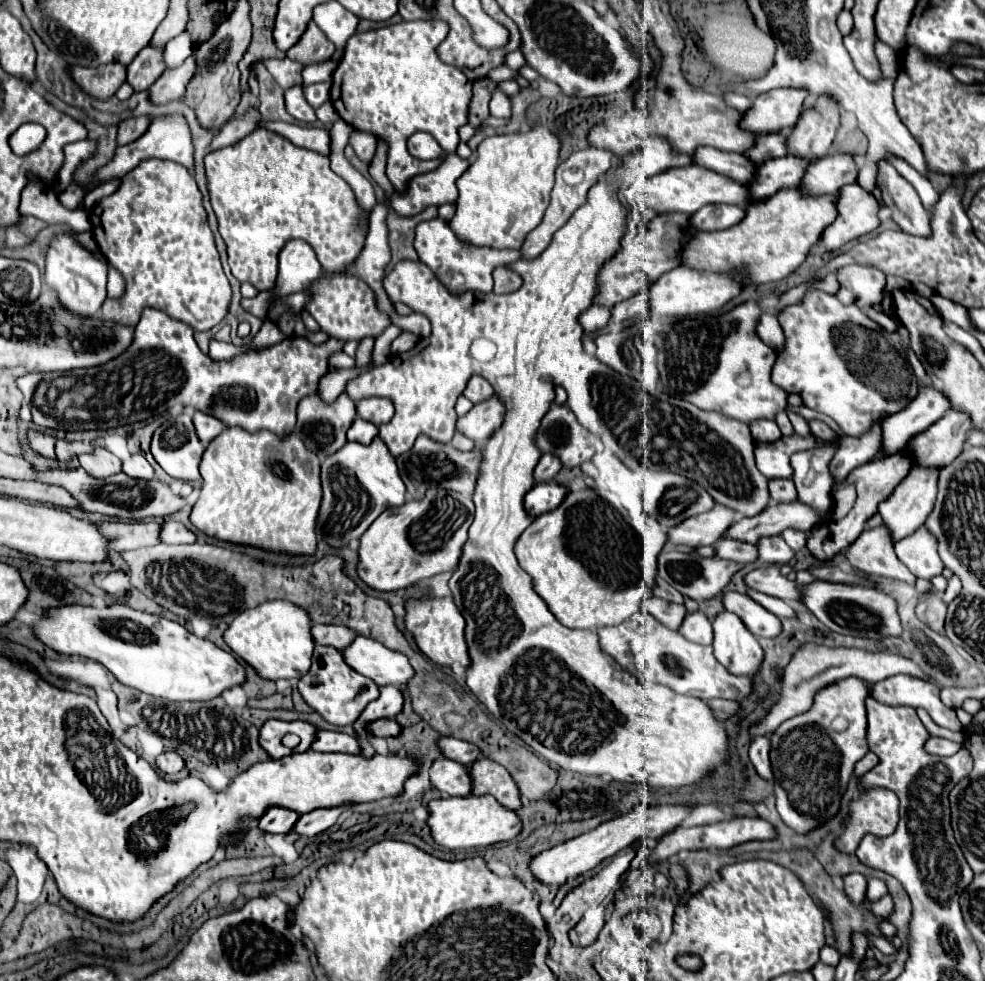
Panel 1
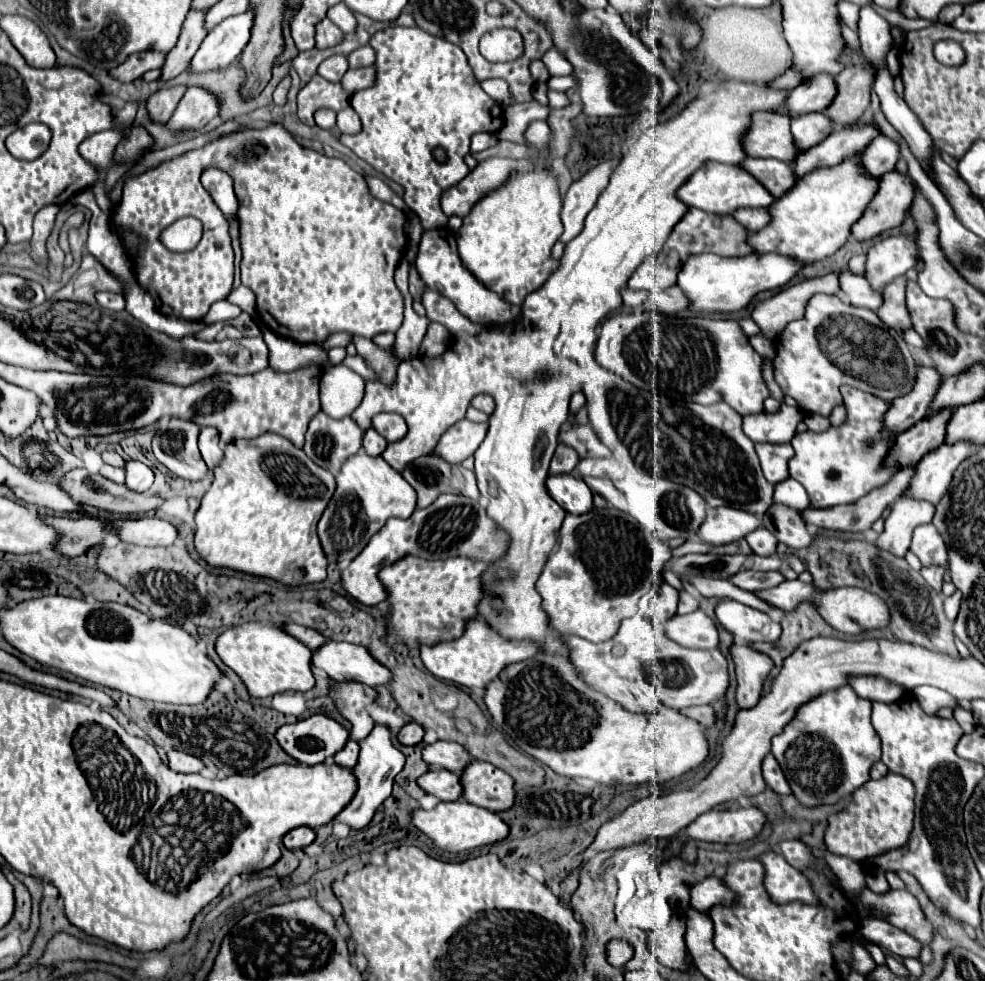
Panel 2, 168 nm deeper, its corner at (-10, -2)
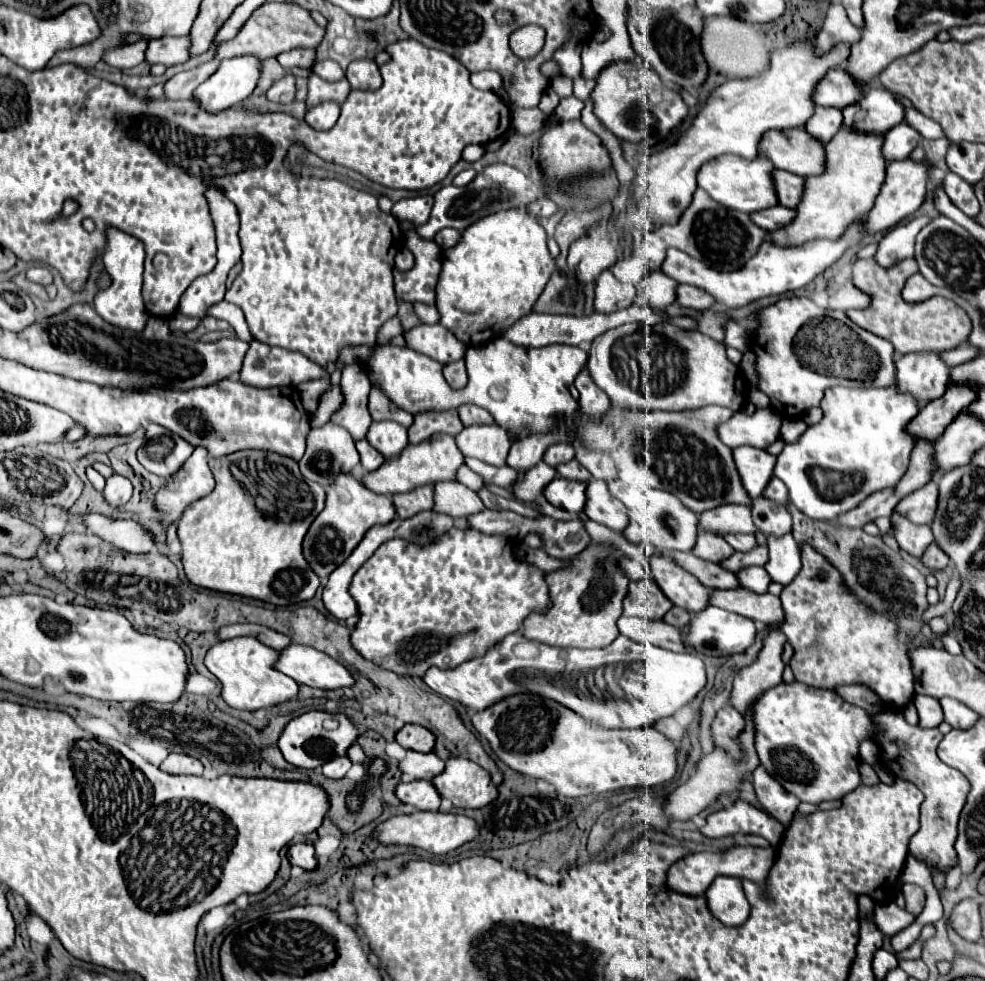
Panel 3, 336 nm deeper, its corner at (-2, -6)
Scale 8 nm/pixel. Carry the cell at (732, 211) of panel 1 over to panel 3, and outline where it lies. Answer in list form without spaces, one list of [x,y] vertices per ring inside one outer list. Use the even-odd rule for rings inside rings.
[[[781,204],[751,214],[751,220],[753,220],[759,228],[763,228],[765,232],[775,232],[777,228],[787,226],[793,218],[795,218],[795,210],[785,208],[785,206],[781,206]]]

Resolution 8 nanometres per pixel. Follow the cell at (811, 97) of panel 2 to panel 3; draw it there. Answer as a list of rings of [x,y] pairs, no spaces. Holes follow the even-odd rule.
[[[831,68],[829,74],[817,84],[815,104],[833,106],[843,110],[849,104],[855,104],[863,96],[865,86],[853,80],[845,68]]]

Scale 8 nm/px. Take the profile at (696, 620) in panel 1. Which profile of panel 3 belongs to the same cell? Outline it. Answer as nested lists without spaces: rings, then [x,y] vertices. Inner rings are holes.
[[[627,618],[617,620],[617,628],[623,636],[633,642],[653,644],[671,652],[687,652],[687,644],[681,640],[681,634],[675,626],[665,624],[663,620],[645,620],[645,618]]]

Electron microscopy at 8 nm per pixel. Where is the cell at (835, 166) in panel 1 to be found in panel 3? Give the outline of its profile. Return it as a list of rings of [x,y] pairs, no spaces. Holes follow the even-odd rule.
[[[901,122],[901,124],[897,124],[897,128],[891,128],[885,134],[885,144],[883,144],[885,158],[887,160],[905,160],[919,142],[921,142],[921,134],[907,122]]]

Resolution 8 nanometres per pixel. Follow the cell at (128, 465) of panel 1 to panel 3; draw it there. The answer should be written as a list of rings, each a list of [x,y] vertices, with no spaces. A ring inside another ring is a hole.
[[[113,474],[107,478],[107,486],[103,490],[103,498],[109,506],[117,508],[117,506],[123,506],[129,498],[131,498],[131,492],[133,492],[133,486],[127,478],[119,476],[119,474]]]

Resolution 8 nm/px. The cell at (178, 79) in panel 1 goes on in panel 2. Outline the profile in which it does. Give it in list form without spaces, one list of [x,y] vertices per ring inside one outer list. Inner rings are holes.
[[[247,10],[239,16],[225,18],[219,26],[215,26],[203,44],[199,46],[199,52],[189,62],[187,72],[203,74],[213,70],[223,70],[229,66],[245,48],[249,42],[249,30],[253,22],[253,12]]]

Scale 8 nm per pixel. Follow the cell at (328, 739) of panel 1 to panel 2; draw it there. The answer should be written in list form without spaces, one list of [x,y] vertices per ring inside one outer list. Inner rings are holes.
[[[349,740],[341,752],[337,752],[333,756],[333,760],[339,764],[339,766],[345,766],[345,768],[355,768],[357,764],[357,752],[359,752],[359,744],[355,740]]]

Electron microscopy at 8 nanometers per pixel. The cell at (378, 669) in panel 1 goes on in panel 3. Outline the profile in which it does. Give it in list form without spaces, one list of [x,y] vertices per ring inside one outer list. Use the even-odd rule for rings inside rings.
[[[289,644],[279,652],[279,660],[273,666],[297,684],[311,688],[335,690],[353,686],[353,676],[331,656],[303,644]]]

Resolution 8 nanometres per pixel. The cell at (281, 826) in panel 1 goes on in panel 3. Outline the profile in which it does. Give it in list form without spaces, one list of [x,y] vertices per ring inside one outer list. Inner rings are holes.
[[[299,842],[299,844],[291,844],[287,858],[291,862],[291,866],[299,866],[303,870],[315,870],[317,868],[317,858],[315,858],[315,848],[311,844]]]

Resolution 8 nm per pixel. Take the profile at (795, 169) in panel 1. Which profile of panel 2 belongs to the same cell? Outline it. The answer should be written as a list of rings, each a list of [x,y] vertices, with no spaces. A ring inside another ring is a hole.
[[[863,126],[857,130],[841,128],[833,130],[821,144],[799,152],[793,160],[793,170],[797,170],[797,178],[813,172],[813,168],[829,168],[841,164],[845,156],[855,156],[879,134],[877,126]]]

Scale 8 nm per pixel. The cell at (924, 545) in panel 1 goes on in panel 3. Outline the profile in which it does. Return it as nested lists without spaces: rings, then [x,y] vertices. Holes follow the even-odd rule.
[[[895,512],[891,514],[891,524],[893,524],[893,536],[901,550],[909,552],[911,556],[921,558],[925,548],[933,542],[933,532],[929,526],[919,526],[909,522],[903,516],[897,516]]]

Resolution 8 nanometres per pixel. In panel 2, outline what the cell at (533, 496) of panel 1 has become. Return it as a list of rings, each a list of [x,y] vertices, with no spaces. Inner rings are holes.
[[[571,474],[549,476],[547,478],[547,494],[561,504],[561,508],[569,514],[583,514],[591,510],[593,496],[583,478],[575,478]]]

